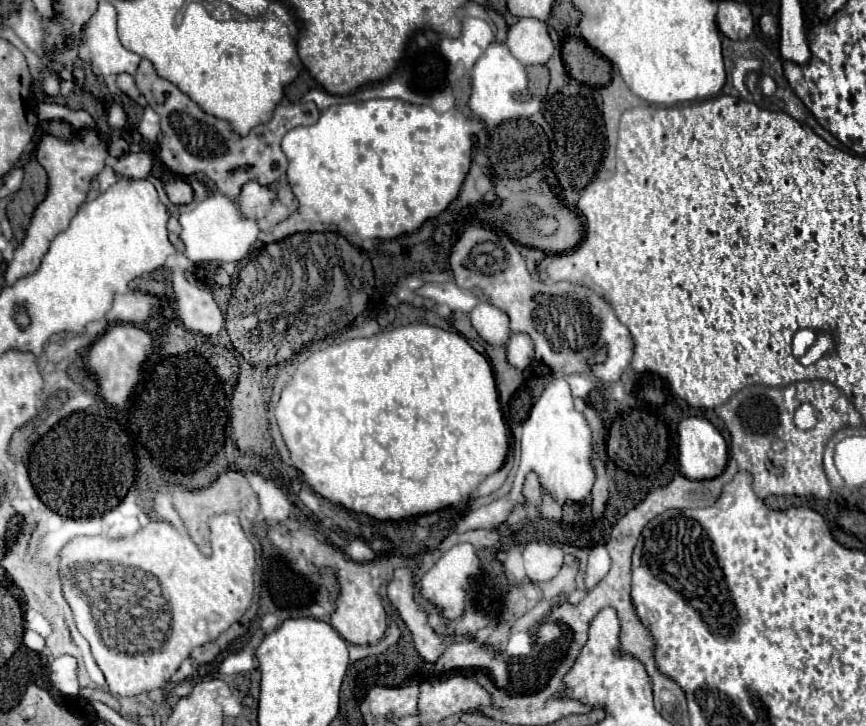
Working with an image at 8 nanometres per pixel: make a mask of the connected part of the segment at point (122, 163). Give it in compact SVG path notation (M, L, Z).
M139 151L139 153L127 153L121 159L117 159L113 163L113 169L117 173L121 173L123 177L131 177L131 179L143 179L149 175L153 167L153 155L147 151Z

